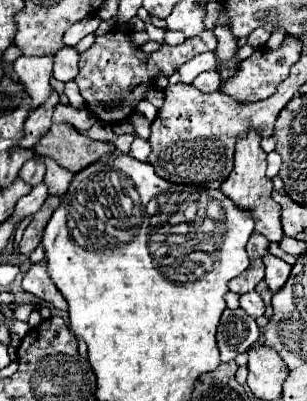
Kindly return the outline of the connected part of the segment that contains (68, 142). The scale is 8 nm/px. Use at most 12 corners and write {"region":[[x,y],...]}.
{"region":[[54,123],[34,153],[72,173],[112,153],[70,123]]}

